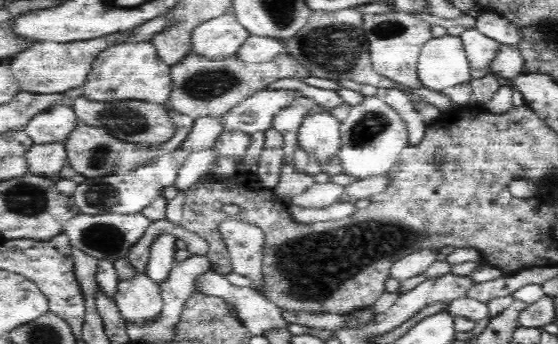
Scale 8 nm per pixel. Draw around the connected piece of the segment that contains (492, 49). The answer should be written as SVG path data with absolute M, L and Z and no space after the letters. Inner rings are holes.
M470 28L461 34L467 55L474 71L485 72L503 49L503 43L493 37L487 37L477 28Z

